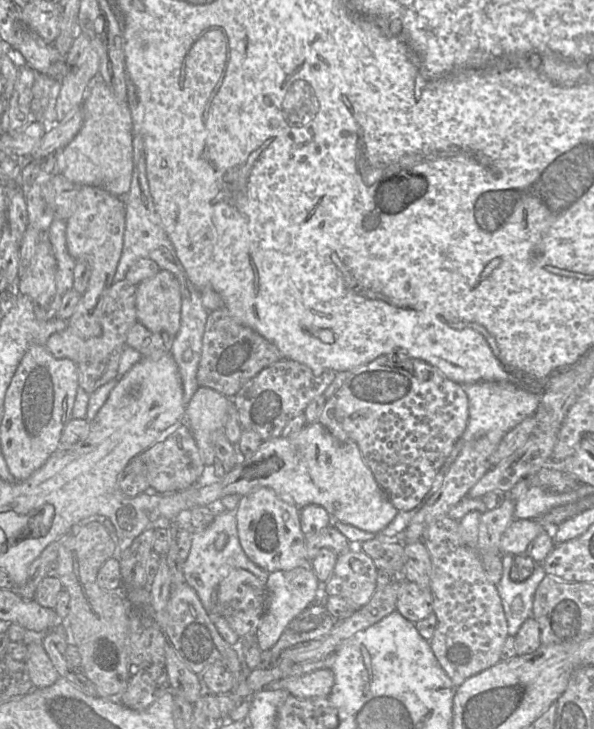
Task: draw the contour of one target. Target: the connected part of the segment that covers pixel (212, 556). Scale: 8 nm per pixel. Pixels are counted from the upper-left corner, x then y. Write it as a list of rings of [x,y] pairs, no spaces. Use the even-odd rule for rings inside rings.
[[[226,510],[215,516],[213,522],[207,528],[193,532],[189,555],[181,565],[185,581],[195,589],[208,615],[212,611],[212,603],[215,603],[216,591],[220,582],[235,568],[241,568],[252,573],[264,585],[267,582],[269,573],[253,563],[242,550],[235,511]],[[220,533],[227,534],[228,541],[222,550],[217,550],[215,541]]]

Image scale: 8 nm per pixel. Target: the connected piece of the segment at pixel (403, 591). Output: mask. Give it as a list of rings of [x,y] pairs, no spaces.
[[[401,579],[396,611],[407,620],[416,623],[433,613],[430,588],[421,588],[415,583]]]

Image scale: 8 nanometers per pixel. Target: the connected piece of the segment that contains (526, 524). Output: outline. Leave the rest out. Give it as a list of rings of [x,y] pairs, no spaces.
[[[515,518],[505,530],[501,542],[501,554],[520,555],[527,551],[536,537],[546,528],[539,519]]]

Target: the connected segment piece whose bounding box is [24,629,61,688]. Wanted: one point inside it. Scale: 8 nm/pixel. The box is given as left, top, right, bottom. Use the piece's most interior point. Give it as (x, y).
(42, 672)

